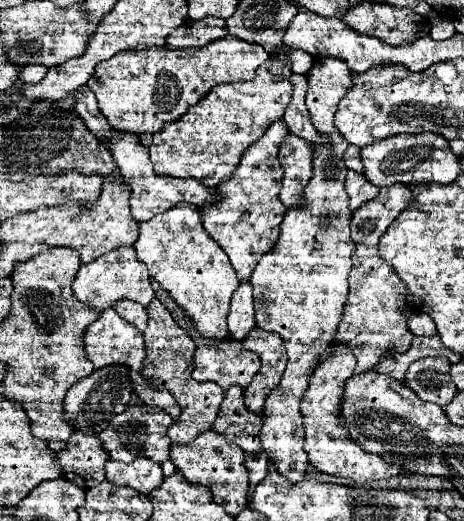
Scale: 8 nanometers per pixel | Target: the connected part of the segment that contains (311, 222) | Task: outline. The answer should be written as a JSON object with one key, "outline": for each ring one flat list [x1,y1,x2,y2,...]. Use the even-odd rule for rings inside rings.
{"outline":[[320,57,314,61,310,75,308,75,308,95,306,95,306,107,310,111,312,125,318,129,320,135,328,137,330,143,326,145,314,145,314,177,304,189,302,195,302,205,300,207,290,207,284,215,282,227,280,227,280,237,276,245,272,247,270,253,262,255,258,261,250,283,254,289,254,307,256,307,256,325,266,331,274,331,284,339,286,353,288,353,288,363,282,373,280,383,270,391,270,395,264,401,262,407,262,417,264,425,260,429,260,441,266,451,266,455,276,463,276,469,280,475,284,475,290,481,298,481,306,473,306,463,308,455,304,451,304,425,302,425,302,413,300,413,300,401,302,395,308,387,310,375,316,369,316,363,324,349,328,349,334,341,338,323,342,319,342,309,348,299,348,273,352,269,352,255,356,251,352,239,350,239,350,219,352,211,348,207,348,195,344,189,346,181,346,165,344,165,344,153,350,147,350,143,338,133,334,127,334,111,340,103,340,99,350,91,352,87,352,71,342,59,336,57]]}

